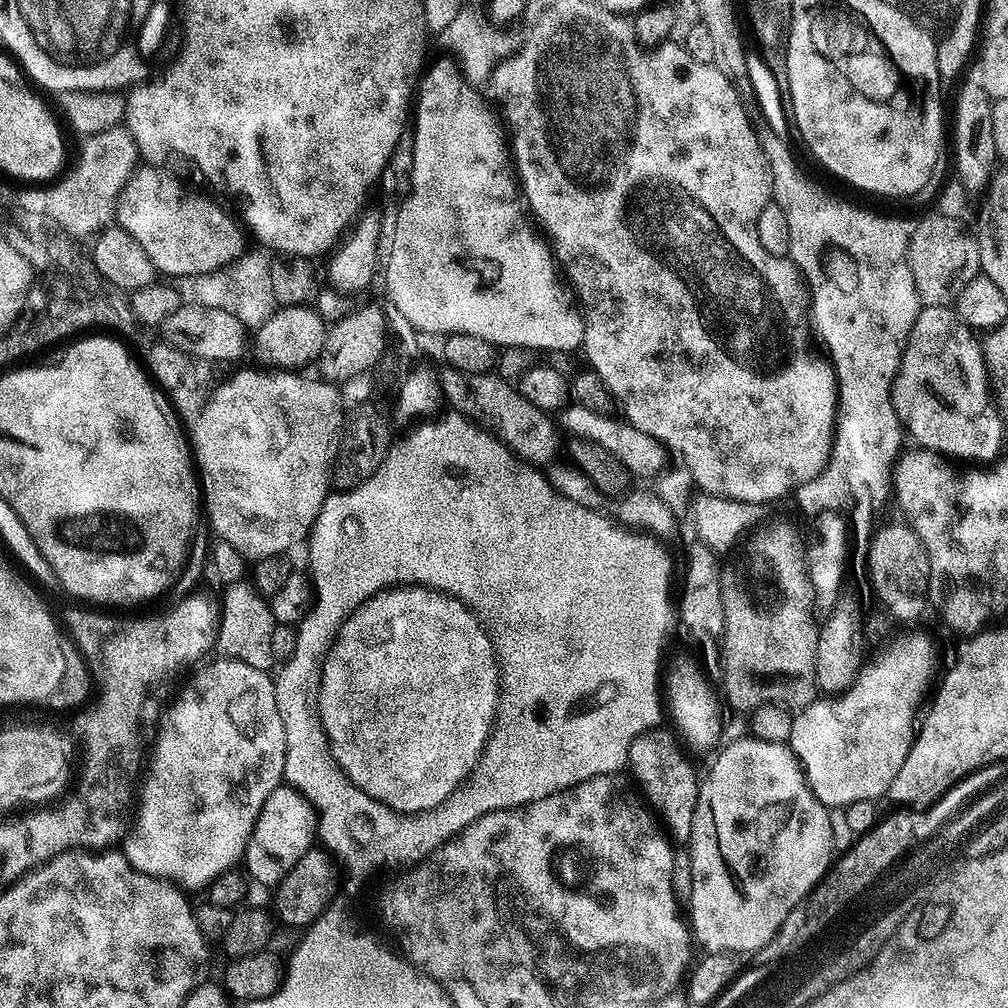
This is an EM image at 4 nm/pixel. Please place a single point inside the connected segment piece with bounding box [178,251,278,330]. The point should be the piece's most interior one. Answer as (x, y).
(244, 289)

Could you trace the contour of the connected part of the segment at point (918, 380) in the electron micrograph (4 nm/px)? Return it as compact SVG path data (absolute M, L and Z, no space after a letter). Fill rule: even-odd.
M924 306L921 307L918 318L914 322L914 326L908 335L908 341L904 347L904 353L900 359L900 365L896 371L896 377L892 383L892 401L894 402L894 410L898 414L901 424L904 426L905 433L909 437L916 439L915 443L921 448L925 448L928 452L933 452L936 456L947 458L949 461L954 460L977 460L977 465L984 466L989 462L995 461L996 455L1000 452L1000 447L1004 444L1004 420L1000 417L1001 409L998 407L997 401L994 399L993 393L990 391L990 381L988 378L988 368L984 362L984 353L982 351L981 341L976 340L977 333L969 328L967 324L961 322L960 317L955 311L948 306Z

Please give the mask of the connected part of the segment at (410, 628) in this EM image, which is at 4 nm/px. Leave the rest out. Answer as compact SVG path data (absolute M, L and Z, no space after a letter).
M420 586L385 588L366 602L362 602L342 622L338 634L332 639L330 650L324 655L324 663L320 665L320 693L316 699L316 709L335 764L355 788L399 814L429 812L452 797L456 788L468 779L479 762L488 737L492 735L496 722L496 707L499 705L500 663L496 660L496 651L488 632L481 624L479 616L467 604L447 592L440 592L437 588L428 587L424 592L421 592Z

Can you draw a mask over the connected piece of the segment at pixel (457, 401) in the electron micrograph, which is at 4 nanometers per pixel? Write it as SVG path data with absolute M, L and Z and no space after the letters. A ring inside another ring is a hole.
M447 366L441 369L438 379L443 399L448 399L457 413L463 413L469 420L491 430L515 456L528 464L545 466L544 464L555 458L561 433L548 421L551 419L547 413L538 406L526 402L526 398L522 398L519 387L487 372L466 374Z

